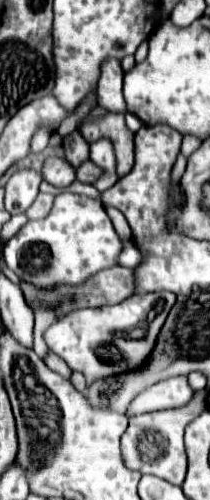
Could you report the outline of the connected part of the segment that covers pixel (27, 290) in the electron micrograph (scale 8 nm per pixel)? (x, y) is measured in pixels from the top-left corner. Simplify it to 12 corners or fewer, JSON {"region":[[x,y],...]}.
{"region":[[111,267],[85,287],[33,291],[21,283],[27,303],[41,299],[57,317],[121,303],[135,293],[135,269]]}

